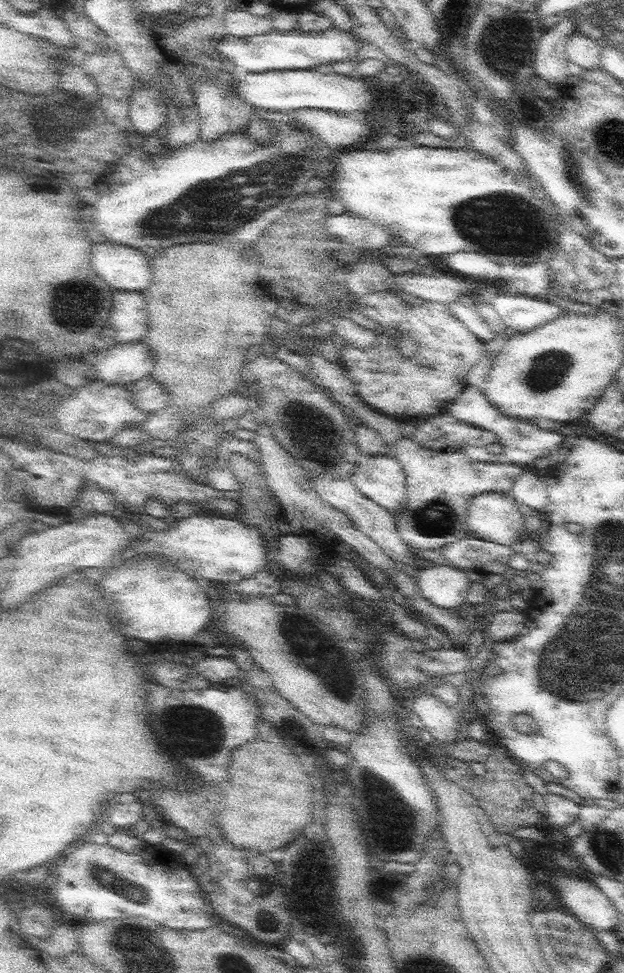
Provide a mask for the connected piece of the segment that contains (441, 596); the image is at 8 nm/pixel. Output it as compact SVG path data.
M436 564L420 570L415 579L419 593L433 605L448 610L466 605L471 582L463 570Z

